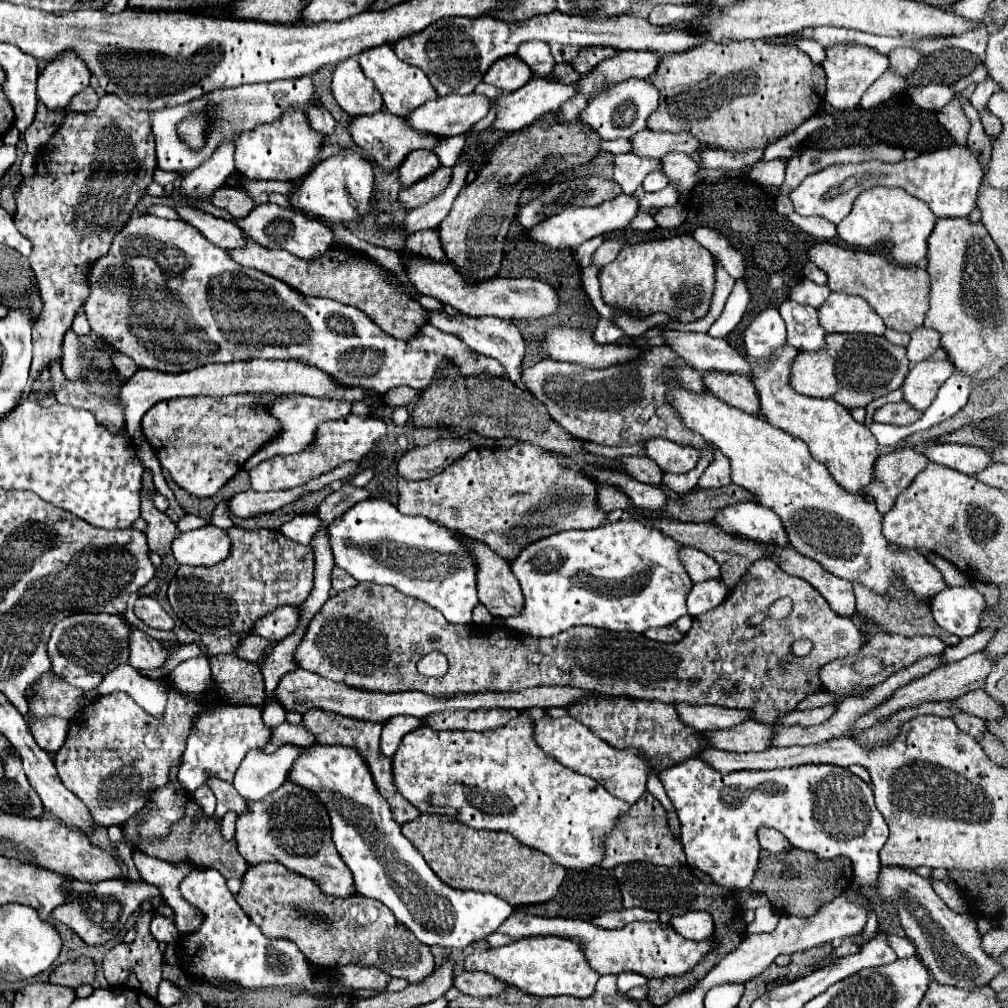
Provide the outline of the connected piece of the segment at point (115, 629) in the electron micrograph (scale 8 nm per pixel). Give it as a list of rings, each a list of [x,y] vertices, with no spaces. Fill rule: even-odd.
[[[73,614],[57,622],[49,638],[49,658],[53,662],[53,672],[63,676],[71,686],[79,690],[93,690],[101,684],[105,674],[109,674],[119,664],[129,662],[129,638],[131,630],[121,614]]]

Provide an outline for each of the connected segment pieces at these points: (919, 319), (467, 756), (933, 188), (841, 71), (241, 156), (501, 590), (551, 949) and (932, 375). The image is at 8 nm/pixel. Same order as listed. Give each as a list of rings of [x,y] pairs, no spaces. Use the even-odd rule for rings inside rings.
[[[817,242],[809,248],[809,260],[827,274],[831,292],[857,294],[883,318],[887,328],[911,334],[923,326],[925,312],[929,310],[929,274],[917,266],[899,266],[887,260],[881,252],[845,250],[829,242]]]
[[[521,714],[513,724],[489,732],[469,730],[431,730],[419,726],[405,734],[393,754],[393,782],[401,796],[409,800],[423,814],[445,814],[475,830],[503,830],[511,832],[521,844],[545,852],[553,862],[585,870],[597,866],[605,856],[605,836],[611,832],[617,816],[629,808],[629,804],[611,796],[601,784],[581,776],[555,760],[549,760],[545,752],[539,752],[533,744],[533,720]]]
[[[951,146],[931,154],[921,154],[915,160],[901,160],[887,164],[879,160],[859,164],[831,164],[807,176],[799,188],[791,192],[793,208],[801,216],[823,216],[833,224],[839,224],[853,208],[857,196],[873,186],[899,186],[905,192],[921,198],[929,204],[937,218],[967,216],[975,205],[977,190],[983,178],[983,170],[977,158],[965,146]]]
[[[831,46],[825,48],[827,56],[821,62],[825,76],[827,76],[827,90],[825,90],[825,100],[837,108],[837,110],[853,110],[857,108],[863,92],[885,72],[889,60],[887,56],[879,54],[877,50],[869,48],[869,46]]]
[[[289,108],[273,124],[259,124],[249,132],[243,132],[235,146],[235,168],[239,174],[251,180],[279,180],[283,172],[285,180],[303,180],[315,164],[315,156],[323,148],[323,136],[309,126],[309,118],[303,110]]]
[[[467,540],[467,544],[477,560],[477,590],[481,604],[493,616],[517,616],[525,600],[509,564],[477,540]]]
[[[529,936],[509,946],[475,950],[467,956],[469,972],[487,972],[497,980],[513,984],[533,996],[575,996],[589,998],[595,990],[599,974],[593,972],[579,944],[559,936]]]
[[[949,360],[943,362],[917,362],[905,376],[901,386],[903,400],[911,404],[915,410],[925,410],[933,402],[937,388],[953,374],[953,364]]]

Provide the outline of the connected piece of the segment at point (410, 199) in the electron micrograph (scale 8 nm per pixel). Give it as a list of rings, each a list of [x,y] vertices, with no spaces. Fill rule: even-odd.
[[[439,166],[433,174],[429,174],[427,178],[415,182],[413,186],[409,188],[403,188],[399,190],[399,200],[401,204],[411,210],[411,208],[417,208],[425,202],[429,202],[433,196],[437,196],[437,192],[441,192],[441,188],[445,188],[445,184],[449,184],[449,172],[451,168],[445,168],[445,166]]]

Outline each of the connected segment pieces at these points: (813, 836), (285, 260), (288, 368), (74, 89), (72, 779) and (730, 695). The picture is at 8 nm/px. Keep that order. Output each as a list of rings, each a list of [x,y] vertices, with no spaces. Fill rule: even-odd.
[[[689,758],[661,772],[661,784],[681,822],[681,842],[687,864],[713,876],[717,884],[729,890],[745,890],[753,880],[761,851],[757,838],[757,828],[761,826],[779,830],[795,848],[813,852],[821,860],[831,860],[835,856],[851,858],[855,882],[859,886],[873,886],[879,878],[879,852],[887,842],[887,824],[875,808],[871,786],[851,774],[849,768],[835,764],[803,764],[781,770],[745,770],[721,776],[707,764],[701,764],[701,760]]]
[[[243,232],[243,238],[245,238],[243,248],[227,250],[227,254],[237,264],[261,270],[261,272],[285,282],[293,290],[301,292],[303,296],[331,298],[341,304],[355,306],[361,312],[365,312],[383,332],[391,334],[393,338],[411,340],[413,336],[419,334],[421,326],[425,326],[429,322],[429,312],[419,302],[409,298],[401,288],[389,284],[389,278],[387,278],[389,272],[379,262],[367,258],[361,252],[345,252],[347,248],[331,246],[329,252],[325,252],[321,258],[301,260],[285,250],[269,250],[269,248],[257,244],[253,238],[249,238],[245,232]]]
[[[247,360],[247,362],[227,362],[227,364],[205,364],[199,368],[193,368],[189,372],[181,374],[165,374],[157,370],[137,370],[137,374],[129,380],[125,380],[123,390],[121,390],[121,400],[119,404],[125,408],[125,420],[127,420],[127,432],[131,440],[135,440],[137,456],[141,458],[143,466],[153,472],[153,482],[155,488],[169,500],[167,516],[175,523],[185,516],[184,510],[176,502],[173,492],[165,484],[165,478],[161,474],[159,460],[155,452],[151,452],[149,442],[145,440],[145,434],[141,430],[141,418],[145,412],[155,406],[161,400],[177,398],[177,396],[229,396],[229,394],[241,394],[241,392],[271,392],[271,394],[307,394],[315,398],[325,398],[325,400],[345,400],[345,402],[363,402],[367,406],[377,406],[383,402],[381,394],[373,394],[365,388],[355,388],[355,386],[345,386],[337,384],[327,372],[307,366],[297,360]]]
[[[71,50],[63,52],[61,58],[51,60],[37,82],[37,98],[43,100],[47,108],[67,106],[69,100],[89,86],[91,72],[87,64]]]
[[[169,688],[169,704],[161,720],[153,720],[153,716],[141,712],[141,708],[137,708],[137,704],[133,704],[133,700],[125,696],[125,692],[101,696],[95,704],[87,706],[71,718],[69,732],[73,732],[73,736],[67,736],[65,744],[57,750],[53,758],[57,774],[65,788],[69,788],[85,802],[95,824],[105,828],[113,824],[123,824],[125,820],[129,820],[129,816],[133,816],[133,812],[139,812],[145,806],[151,790],[167,784],[171,766],[177,766],[181,762],[181,752],[185,752],[185,740],[193,726],[191,720],[201,710],[201,700],[185,700],[185,696],[177,694],[175,688]]]
[[[757,560],[757,564],[753,564],[753,568],[749,568],[749,572],[745,574],[745,580],[741,580],[741,584],[727,596],[727,600],[717,606],[715,610],[707,612],[707,614],[701,614],[697,618],[693,618],[693,626],[691,630],[675,644],[661,644],[661,642],[653,642],[649,638],[645,638],[643,634],[635,634],[635,632],[609,632],[609,630],[599,630],[599,628],[593,628],[593,626],[573,626],[557,636],[549,636],[549,638],[533,638],[533,636],[525,636],[521,632],[515,632],[515,630],[509,630],[507,626],[485,626],[485,624],[467,624],[467,626],[459,626],[459,624],[451,624],[445,620],[445,616],[431,608],[429,604],[425,604],[423,600],[417,600],[417,598],[411,598],[411,596],[405,596],[403,592],[395,590],[393,586],[377,586],[373,582],[361,582],[357,584],[355,588],[349,588],[349,590],[343,590],[343,592],[337,592],[333,598],[329,598],[325,602],[325,606],[315,614],[315,618],[311,620],[309,624],[309,630],[303,638],[303,642],[299,644],[297,652],[295,652],[295,660],[301,668],[309,670],[309,672],[317,672],[319,676],[325,676],[333,682],[345,682],[349,686],[355,686],[355,688],[369,688],[369,690],[375,690],[375,692],[405,692],[405,690],[419,690],[419,692],[429,692],[431,696],[457,696],[461,692],[481,692],[481,690],[499,690],[499,692],[505,692],[505,690],[523,690],[523,688],[531,688],[531,686],[571,686],[571,688],[581,688],[581,690],[595,690],[599,694],[609,694],[609,696],[631,696],[631,698],[643,698],[643,700],[661,700],[661,702],[669,702],[669,704],[675,704],[675,702],[687,702],[687,704],[717,704],[717,706],[725,706],[725,708],[737,708],[737,710],[749,710],[751,712],[751,718],[755,722],[761,722],[761,724],[769,724],[769,726],[775,726],[779,722],[779,718],[785,716],[785,712],[793,712],[793,708],[801,702],[801,698],[817,692],[821,688],[821,680],[819,680],[819,666],[821,664],[827,664],[829,660],[833,658],[839,658],[839,656],[847,656],[847,654],[857,654],[861,650],[861,646],[865,644],[861,632],[857,630],[857,626],[849,620],[849,618],[843,618],[843,616],[837,616],[829,604],[825,604],[825,598],[809,584],[805,582],[803,578],[797,578],[797,576],[789,576],[787,572],[783,572],[777,564],[773,564],[773,560]],[[783,596],[789,596],[793,600],[793,612],[789,618],[785,620],[767,620],[761,624],[761,626],[749,626],[749,618],[757,612],[767,612],[769,604],[773,604],[775,600],[783,598]],[[793,640],[811,640],[813,642],[813,650],[803,656],[803,658],[797,658],[791,652],[791,644]],[[433,650],[439,650],[443,652],[447,658],[449,658],[449,664],[451,664],[451,672],[447,672],[445,676],[441,678],[427,678],[427,676],[421,676],[417,672],[417,662],[433,652]]]

